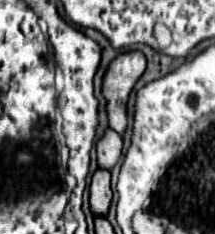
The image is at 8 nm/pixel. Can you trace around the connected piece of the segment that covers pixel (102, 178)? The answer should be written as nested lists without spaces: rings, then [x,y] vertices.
[[[96,169],[90,183],[90,207],[94,215],[106,215],[112,201],[112,189],[110,189],[110,171],[108,169]]]

